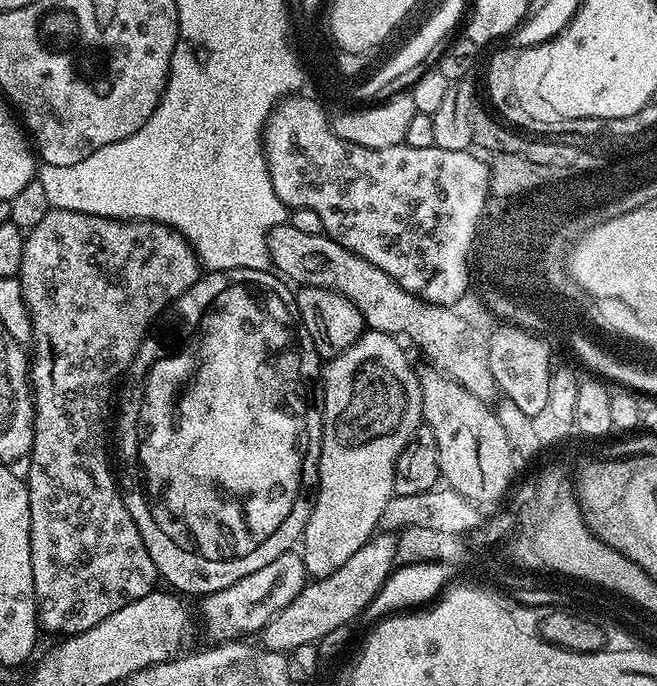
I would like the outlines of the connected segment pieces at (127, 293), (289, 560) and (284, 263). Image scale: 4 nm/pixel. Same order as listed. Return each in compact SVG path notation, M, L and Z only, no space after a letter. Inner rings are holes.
M52 208L36 228L31 229L24 237L22 262L18 279L24 294L24 304L28 307L28 316L32 319L31 343L36 344L36 357L30 360L30 390L34 395L34 429L30 455L27 457L28 497L30 498L30 558L34 570L34 590L36 591L36 615L41 629L48 632L64 632L65 637L74 636L77 632L90 630L102 618L114 614L114 610L122 610L130 602L142 598L153 591L158 584L158 573L146 546L142 542L142 534L138 534L138 526L134 526L134 518L130 518L130 510L126 510L124 498L120 495L114 468L108 465L110 456L110 428L108 432L108 403L113 403L112 387L120 375L127 373L136 358L136 352L149 335L152 319L163 313L165 309L176 303L177 298L191 284L201 279L202 265L196 259L188 241L178 232L165 227L164 224L151 222L129 222L127 220L109 220L107 217L91 216L81 212L70 212L61 208Z
M296 550L283 552L274 558L274 562L266 562L262 570L254 570L254 574L246 574L246 578L234 582L234 586L203 597L204 620L209 630L217 636L217 641L232 642L237 638L248 638L251 632L252 635L259 633L264 623L278 610L294 602L308 579L303 555Z
M291 222L279 224L269 231L268 252L279 275L293 285L342 294L360 311L371 331L389 334L405 332L441 376L447 376L478 400L492 402L497 399L494 374L490 374L488 336L480 333L466 317L459 316L456 310L442 304L429 304L417 293L398 286L390 274L378 270L378 266L370 266L366 258L346 250L327 234L302 234L302 230L294 230Z

